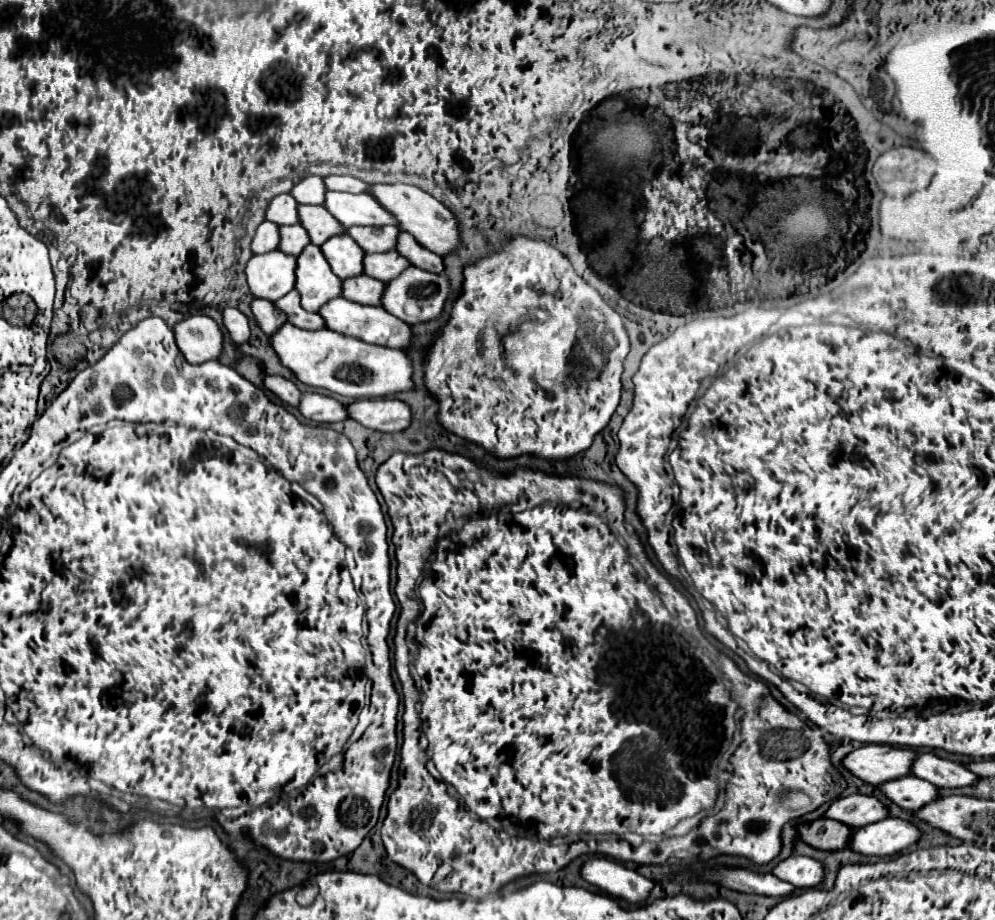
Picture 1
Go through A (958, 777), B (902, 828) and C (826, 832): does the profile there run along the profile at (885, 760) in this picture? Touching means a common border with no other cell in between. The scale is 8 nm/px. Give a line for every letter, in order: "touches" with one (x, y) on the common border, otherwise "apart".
A: touches (912, 763)
B: apart
C: apart

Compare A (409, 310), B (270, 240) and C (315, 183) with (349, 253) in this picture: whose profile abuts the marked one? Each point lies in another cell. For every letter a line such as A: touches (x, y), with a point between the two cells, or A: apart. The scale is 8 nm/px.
A: apart
B: apart
C: apart

